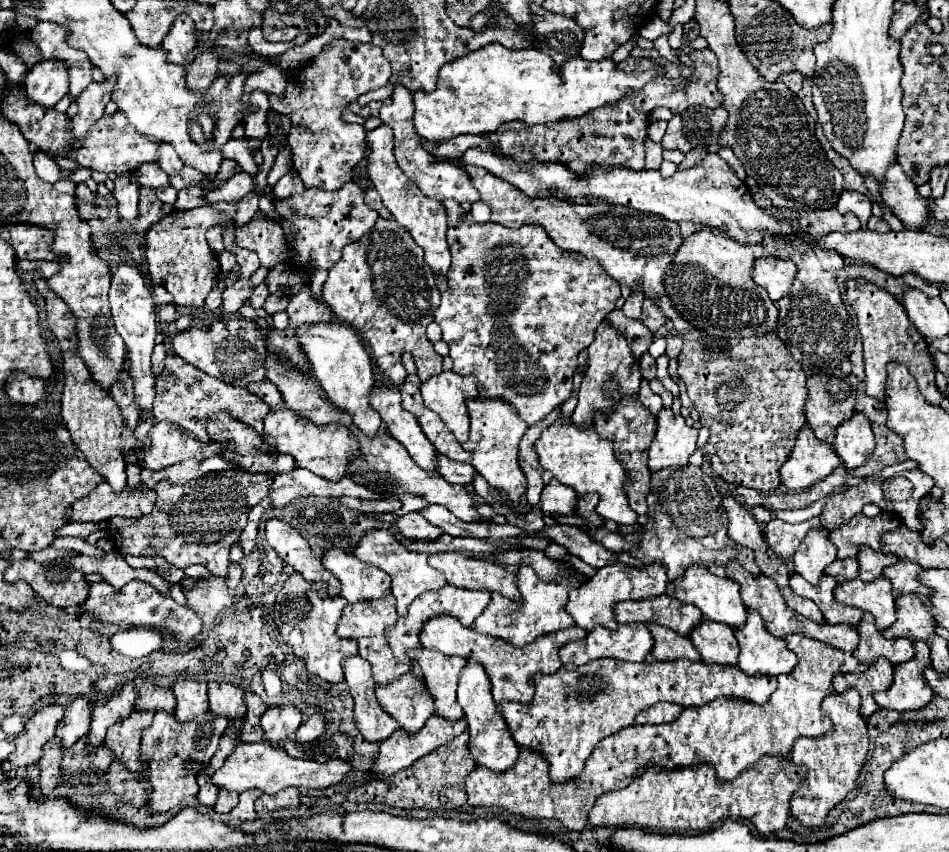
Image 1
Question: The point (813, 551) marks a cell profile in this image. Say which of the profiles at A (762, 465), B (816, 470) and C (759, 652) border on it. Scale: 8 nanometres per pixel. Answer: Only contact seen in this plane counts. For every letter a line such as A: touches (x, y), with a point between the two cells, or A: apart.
A: apart
B: apart
C: apart

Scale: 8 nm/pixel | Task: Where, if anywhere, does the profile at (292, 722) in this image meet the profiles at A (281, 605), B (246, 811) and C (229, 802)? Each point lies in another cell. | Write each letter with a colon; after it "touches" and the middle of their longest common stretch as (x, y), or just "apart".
A: apart
B: apart
C: apart

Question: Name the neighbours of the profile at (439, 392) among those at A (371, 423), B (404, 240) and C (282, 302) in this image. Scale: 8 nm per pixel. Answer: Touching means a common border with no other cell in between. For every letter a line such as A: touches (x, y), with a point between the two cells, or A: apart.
A: apart
B: touches (431, 377)
C: apart

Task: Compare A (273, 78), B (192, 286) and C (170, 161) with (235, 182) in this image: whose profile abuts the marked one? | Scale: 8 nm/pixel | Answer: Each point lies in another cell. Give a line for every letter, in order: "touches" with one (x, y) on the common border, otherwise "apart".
A: apart
B: touches (225, 201)
C: apart

